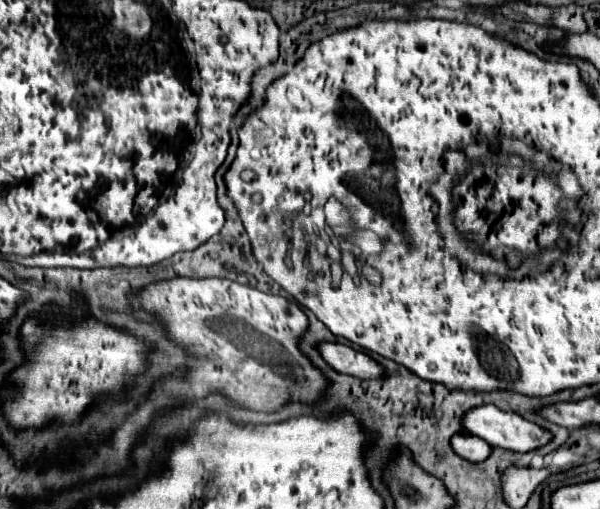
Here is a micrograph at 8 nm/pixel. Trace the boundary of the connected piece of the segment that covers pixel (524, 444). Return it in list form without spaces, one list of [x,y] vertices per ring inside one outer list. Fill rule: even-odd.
[[[483,405],[483,407],[471,409],[463,417],[463,429],[471,435],[477,435],[477,437],[485,439],[487,443],[491,443],[491,447],[501,447],[501,449],[521,451],[521,453],[535,451],[535,449],[547,445],[553,439],[553,435],[547,429],[539,427],[537,423],[531,423],[531,421],[527,421],[525,417],[521,417],[513,411],[501,411],[495,405]]]

